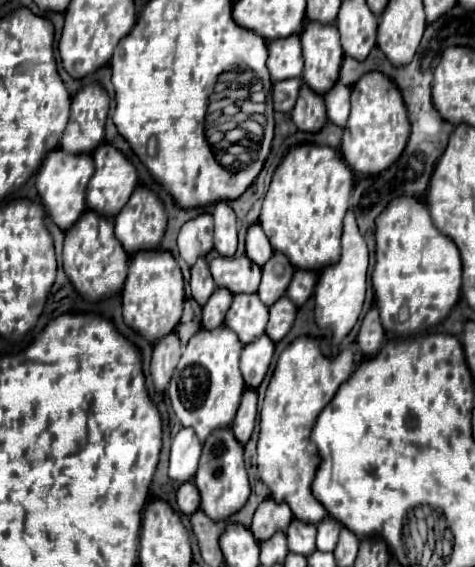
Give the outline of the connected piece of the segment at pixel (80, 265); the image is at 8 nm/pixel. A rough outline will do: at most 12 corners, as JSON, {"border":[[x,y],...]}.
{"border":[[87,210],[67,232],[63,270],[89,302],[117,294],[129,256],[113,220]]}

